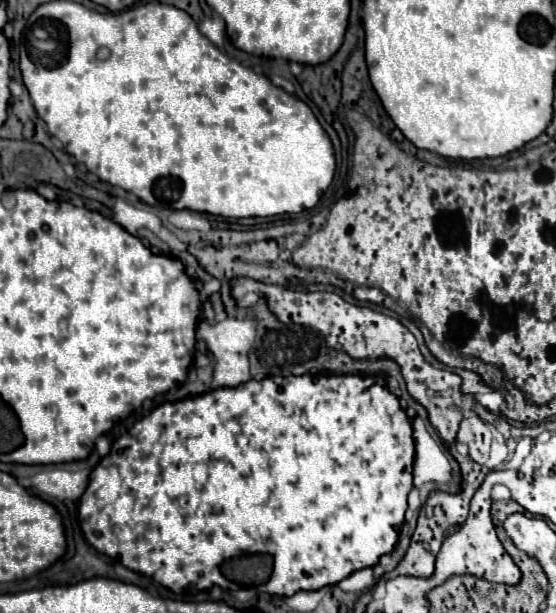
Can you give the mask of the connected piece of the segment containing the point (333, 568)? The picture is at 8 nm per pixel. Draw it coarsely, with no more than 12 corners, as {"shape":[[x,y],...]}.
{"shape":[[383,376],[165,402],[79,500],[173,592],[371,568],[413,488]]}

